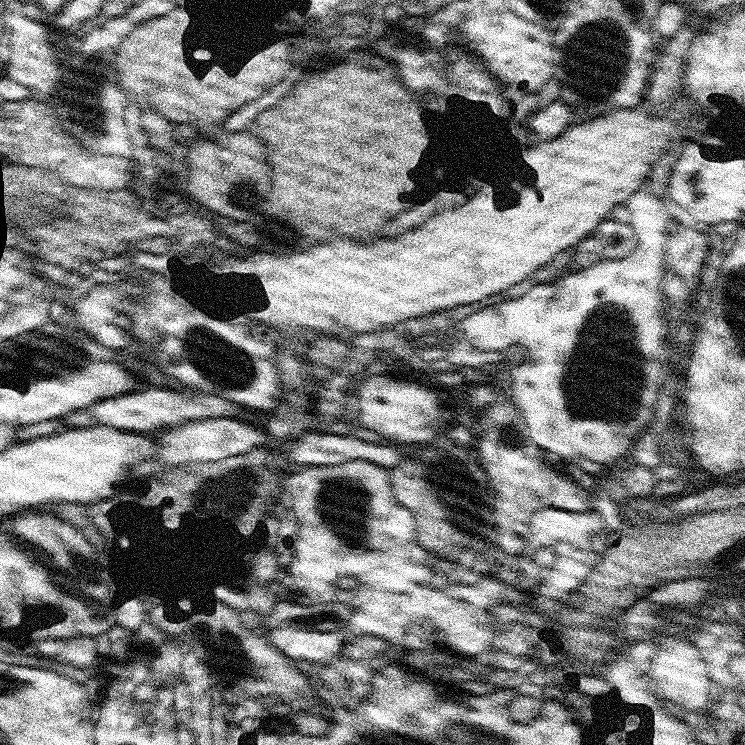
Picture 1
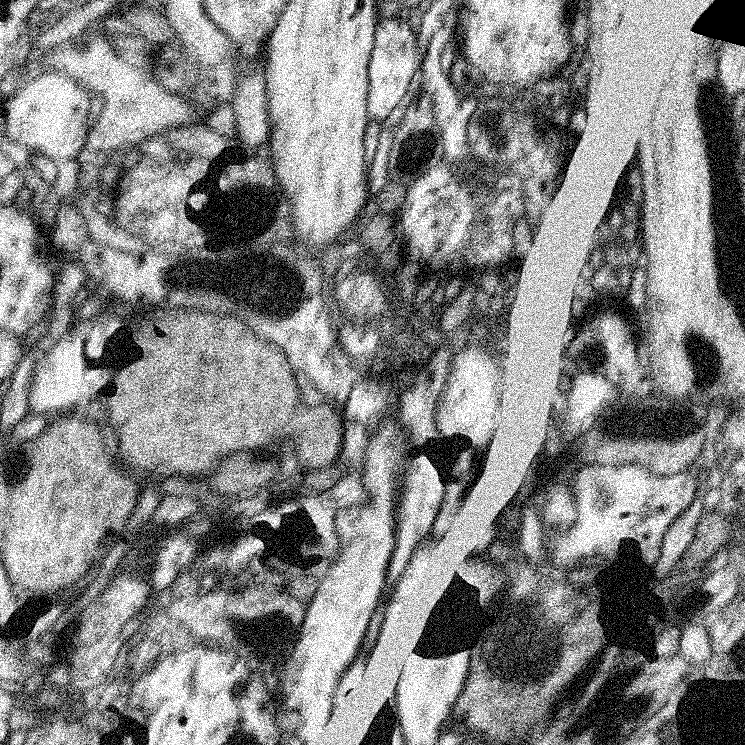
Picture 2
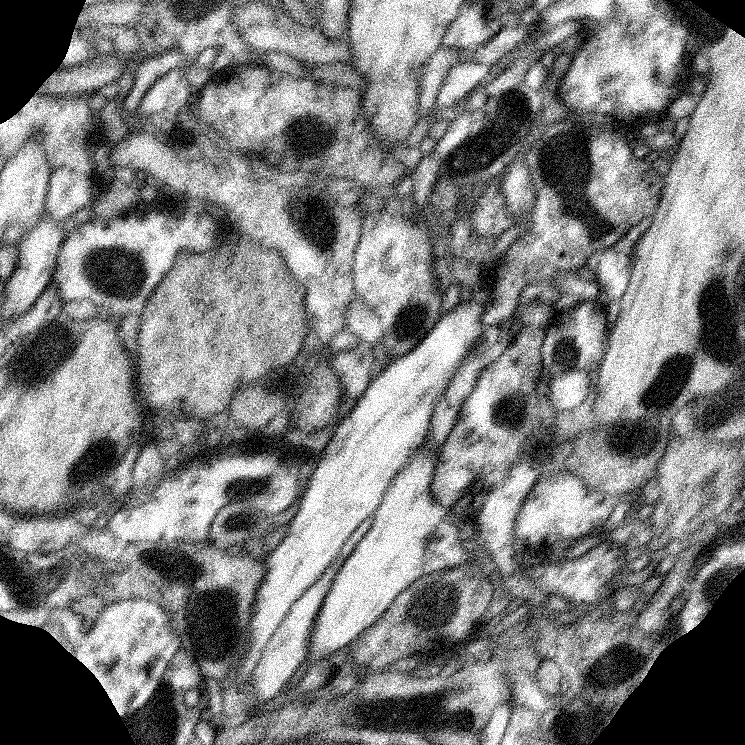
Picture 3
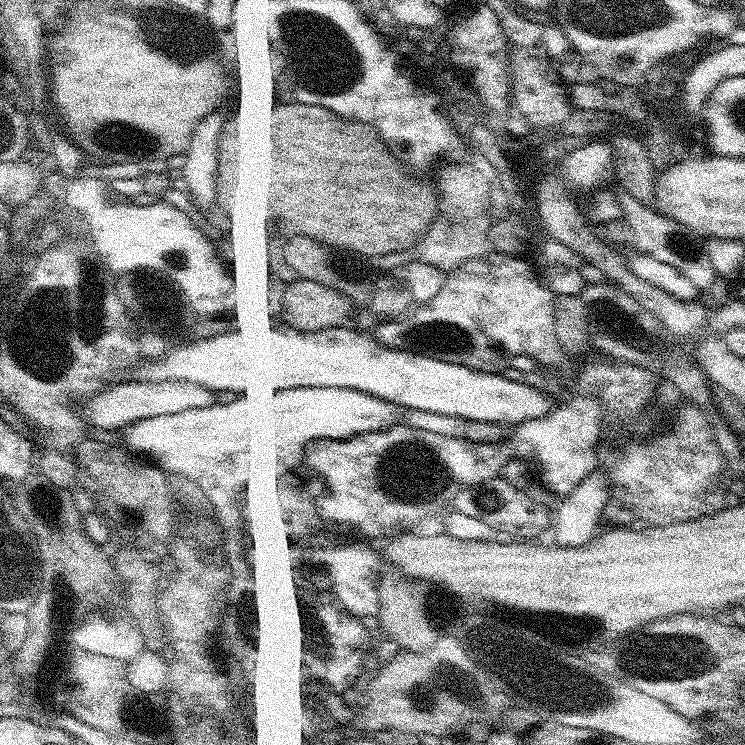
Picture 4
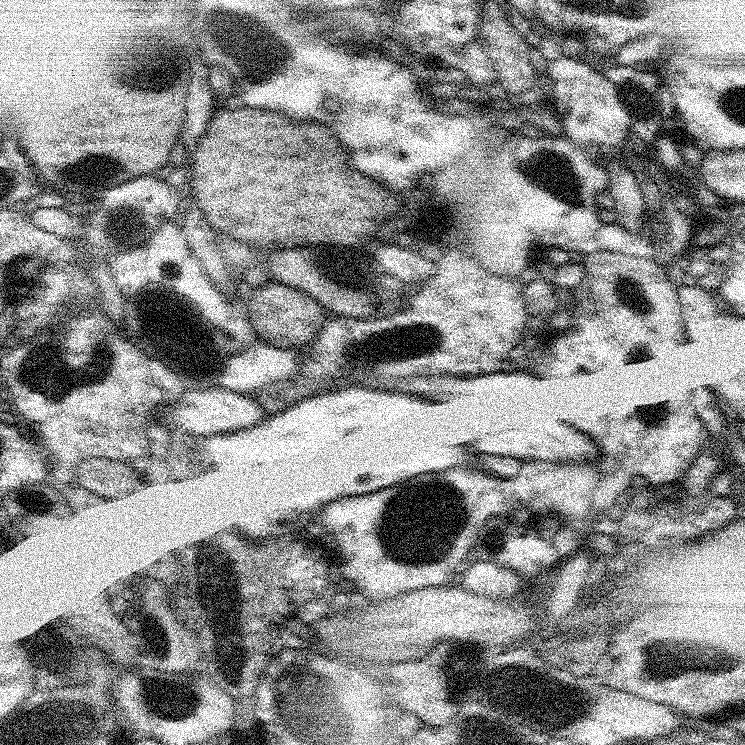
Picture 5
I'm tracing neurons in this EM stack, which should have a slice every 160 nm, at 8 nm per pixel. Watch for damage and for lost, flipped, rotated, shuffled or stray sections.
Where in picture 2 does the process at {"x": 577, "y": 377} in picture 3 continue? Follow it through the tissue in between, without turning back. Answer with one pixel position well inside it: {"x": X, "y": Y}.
{"x": 591, "y": 391}

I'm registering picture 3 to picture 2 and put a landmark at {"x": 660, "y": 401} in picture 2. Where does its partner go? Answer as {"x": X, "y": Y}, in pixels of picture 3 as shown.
{"x": 621, "y": 407}

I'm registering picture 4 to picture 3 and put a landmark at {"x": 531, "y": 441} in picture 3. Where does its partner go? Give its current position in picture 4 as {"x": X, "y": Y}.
{"x": 395, "y": 504}

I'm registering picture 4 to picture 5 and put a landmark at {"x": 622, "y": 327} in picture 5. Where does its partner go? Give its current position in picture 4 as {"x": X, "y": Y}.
{"x": 639, "y": 347}

